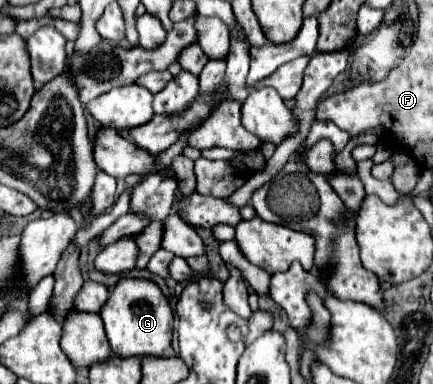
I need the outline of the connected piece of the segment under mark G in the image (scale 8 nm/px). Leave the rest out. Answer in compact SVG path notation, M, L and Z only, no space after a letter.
M121 277L111 297L103 305L99 317L103 319L107 339L115 355L121 355L121 357L163 355L165 349L171 345L173 311L169 307L167 297L161 293L159 285L149 279Z

